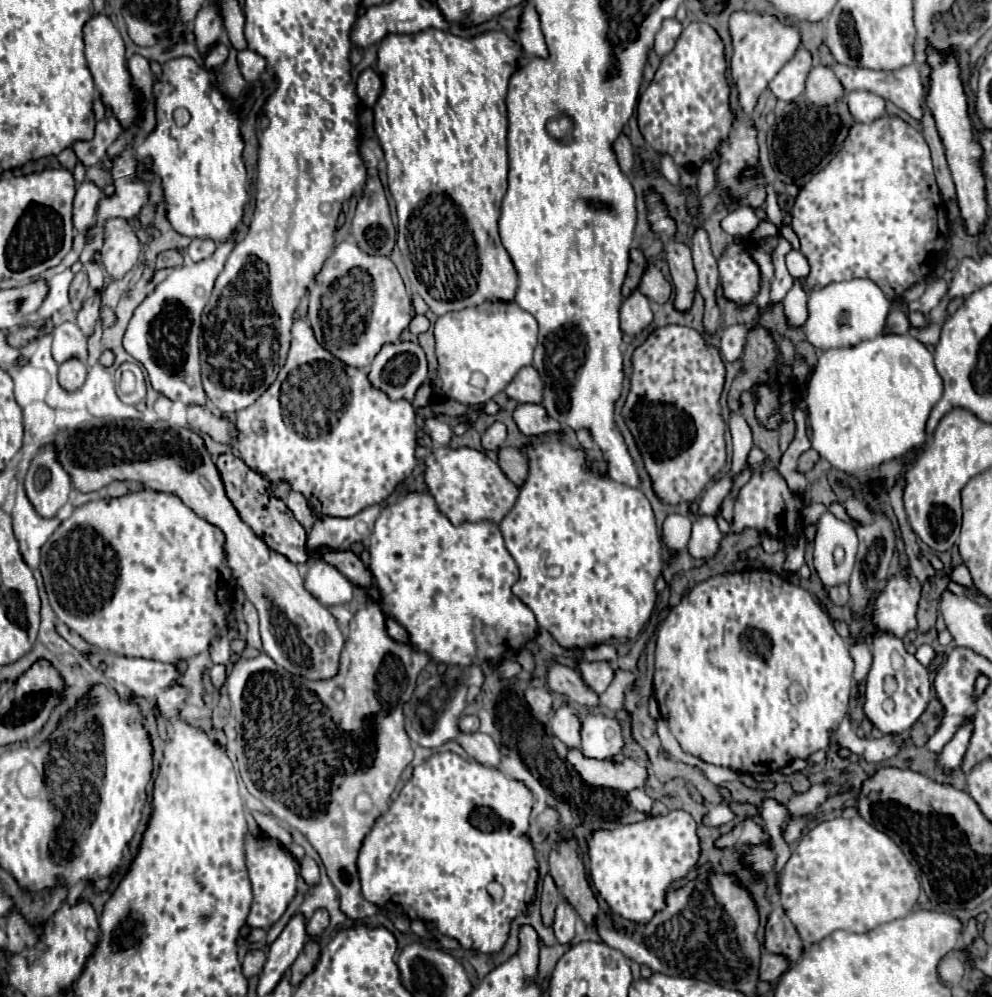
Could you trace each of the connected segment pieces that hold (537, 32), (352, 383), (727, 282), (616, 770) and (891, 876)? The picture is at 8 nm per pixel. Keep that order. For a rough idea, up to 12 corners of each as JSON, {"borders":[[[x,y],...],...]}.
{"borders":[[[527,3],[517,41],[527,55],[547,57],[539,15]],[[295,319],[239,455],[321,515],[417,465],[415,409]],[[727,245],[719,275],[727,299],[751,303],[761,275],[747,245]],[[569,751],[585,783],[628,794],[647,783],[647,769],[617,755],[605,761]],[[861,817],[807,831],[781,871],[803,943],[915,909],[903,851]]]}

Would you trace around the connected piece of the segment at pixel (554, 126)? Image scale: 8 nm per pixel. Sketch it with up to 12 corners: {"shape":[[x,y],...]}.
{"shape":[[557,117],[547,131],[557,141],[567,141],[571,119]]}

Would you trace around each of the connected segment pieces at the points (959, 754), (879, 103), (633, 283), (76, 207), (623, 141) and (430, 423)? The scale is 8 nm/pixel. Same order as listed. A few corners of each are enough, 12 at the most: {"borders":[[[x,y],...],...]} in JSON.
{"borders":[[[965,721],[945,745],[939,767],[953,771],[961,765],[971,737]],[[871,91],[847,95],[851,115],[871,123],[885,113],[885,99]],[[631,249],[623,295],[639,287],[647,261],[639,249]],[[91,181],[77,185],[73,227],[91,225],[103,191]],[[625,135],[615,141],[617,161],[625,175],[635,165],[635,151]],[[427,419],[425,433],[437,445],[449,445],[453,431],[441,419]]]}

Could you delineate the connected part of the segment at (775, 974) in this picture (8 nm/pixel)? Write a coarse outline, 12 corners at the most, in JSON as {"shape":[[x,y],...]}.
{"shape":[[763,953],[761,979],[777,981],[789,967],[787,957]]}

